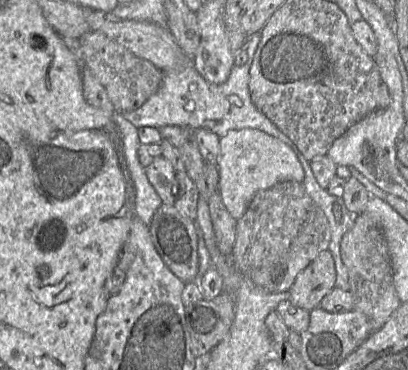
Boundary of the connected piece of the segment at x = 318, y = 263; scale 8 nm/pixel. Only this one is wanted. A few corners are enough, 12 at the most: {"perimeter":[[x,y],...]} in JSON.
{"perimeter":[[321,252],[289,289],[311,311],[336,283],[334,258]]}

